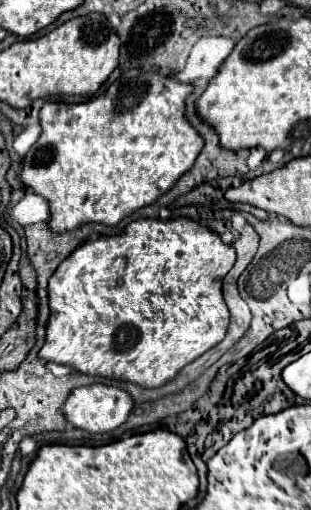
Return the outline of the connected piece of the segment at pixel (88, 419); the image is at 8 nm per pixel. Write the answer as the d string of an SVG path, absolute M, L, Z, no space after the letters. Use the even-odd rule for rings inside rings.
M88 385L88 387L78 387L68 395L68 399L62 405L62 411L64 411L66 421L72 423L72 427L76 427L76 429L82 429L88 433L108 433L108 431L114 431L116 427L120 427L128 419L132 405L134 405L132 397L120 387Z

